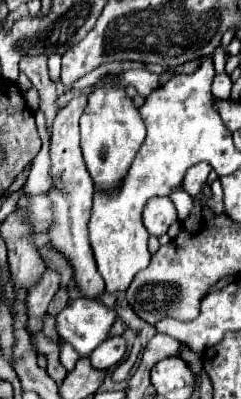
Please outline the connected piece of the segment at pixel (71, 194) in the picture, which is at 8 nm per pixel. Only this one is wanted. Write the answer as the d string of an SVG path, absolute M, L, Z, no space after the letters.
M73 98L65 108L59 110L53 122L53 136L51 136L49 150L51 150L51 174L55 178L55 186L49 192L49 198L53 202L55 222L47 234L51 236L51 244L71 260L81 292L87 298L97 300L99 294L105 290L105 286L103 286L101 274L95 270L95 260L91 254L89 234L87 234L87 222L91 214L95 186L87 172L87 166L81 156L81 146L79 146L79 116L83 110L85 110L85 98Z

